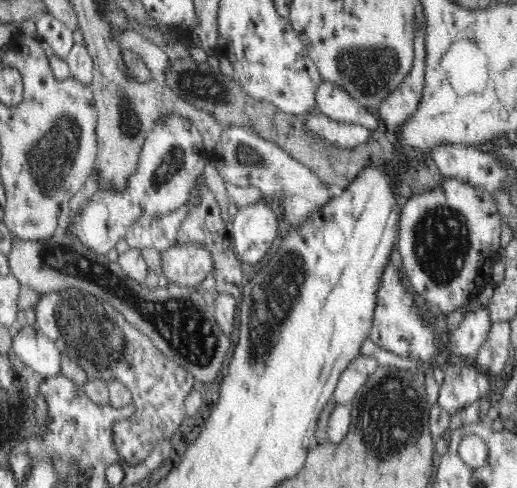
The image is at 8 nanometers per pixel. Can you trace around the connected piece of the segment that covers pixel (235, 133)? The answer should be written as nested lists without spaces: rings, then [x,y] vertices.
[[[225,126],[212,159],[224,182],[230,181],[238,187],[257,187],[269,199],[280,197],[292,226],[306,221],[332,197],[326,183],[309,167],[286,153],[277,143],[260,137],[248,127]]]

